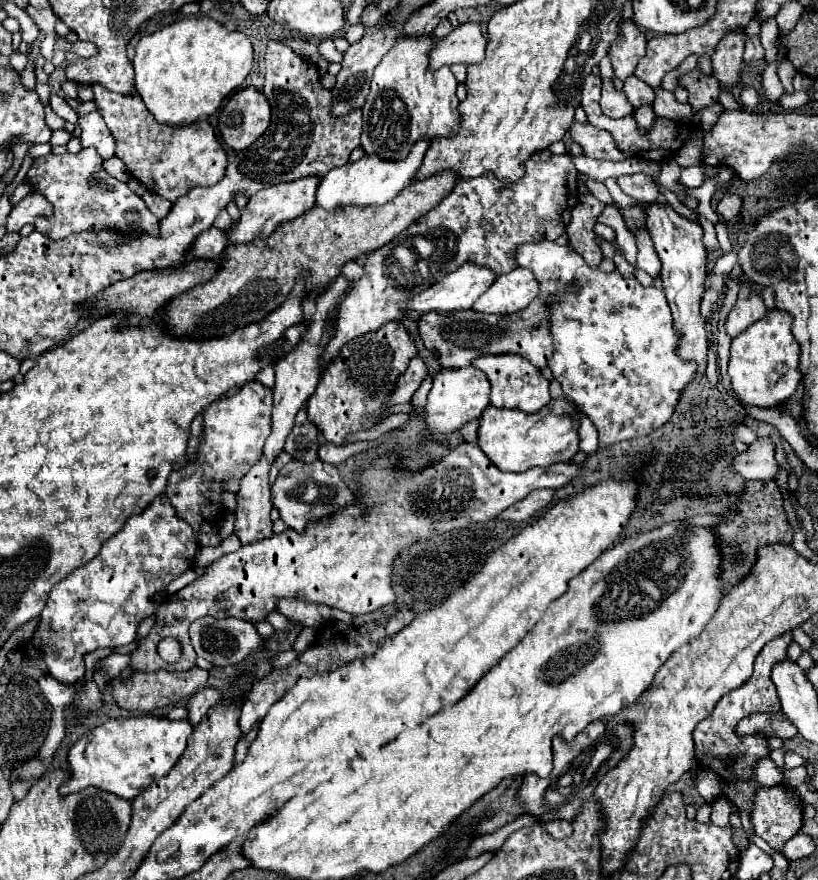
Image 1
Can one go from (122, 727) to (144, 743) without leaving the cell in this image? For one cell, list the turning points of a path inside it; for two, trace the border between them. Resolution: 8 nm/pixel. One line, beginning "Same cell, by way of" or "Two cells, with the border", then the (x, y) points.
Same cell, by way of (130, 738)

